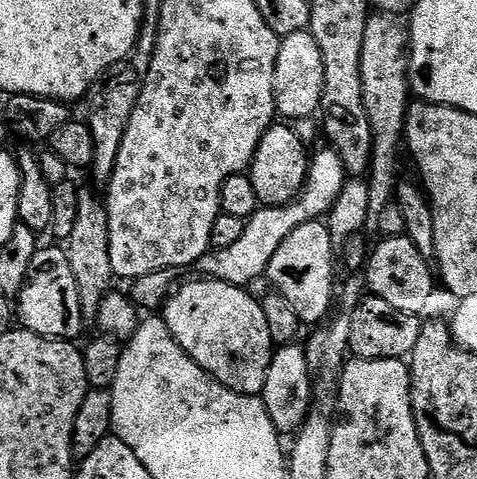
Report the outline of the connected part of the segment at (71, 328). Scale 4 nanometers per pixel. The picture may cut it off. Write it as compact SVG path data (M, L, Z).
M39 247L32 258L32 266L28 266L28 278L24 282L21 294L16 298L16 316L22 319L21 327L28 332L41 336L51 336L53 340L77 341L82 332L84 321L80 310L80 294L76 290L76 278L72 278L72 266L68 262L65 251L61 247Z

